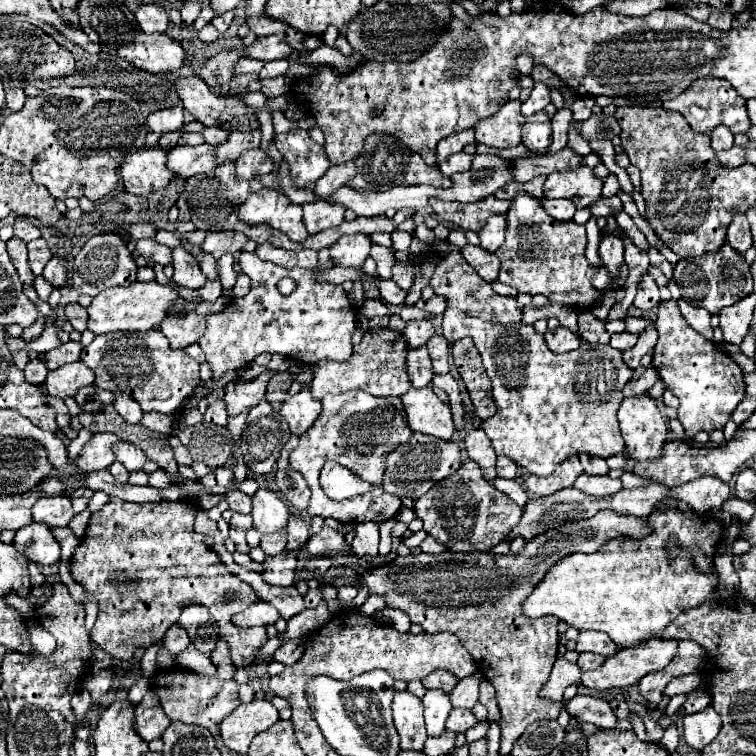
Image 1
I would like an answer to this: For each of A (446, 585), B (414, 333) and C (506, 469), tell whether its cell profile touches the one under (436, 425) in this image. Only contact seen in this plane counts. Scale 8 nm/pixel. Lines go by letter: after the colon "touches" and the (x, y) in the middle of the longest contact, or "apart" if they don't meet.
A: apart
B: apart
C: apart

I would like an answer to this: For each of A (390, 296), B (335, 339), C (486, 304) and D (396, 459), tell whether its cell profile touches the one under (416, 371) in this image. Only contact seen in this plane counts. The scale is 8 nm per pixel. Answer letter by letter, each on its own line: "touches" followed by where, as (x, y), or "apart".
A: apart
B: apart
C: apart
D: apart

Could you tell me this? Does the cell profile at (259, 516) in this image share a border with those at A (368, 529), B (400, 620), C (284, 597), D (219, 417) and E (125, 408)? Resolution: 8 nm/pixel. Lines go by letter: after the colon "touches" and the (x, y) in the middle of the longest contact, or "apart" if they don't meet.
A: apart
B: apart
C: apart
D: apart
E: apart

